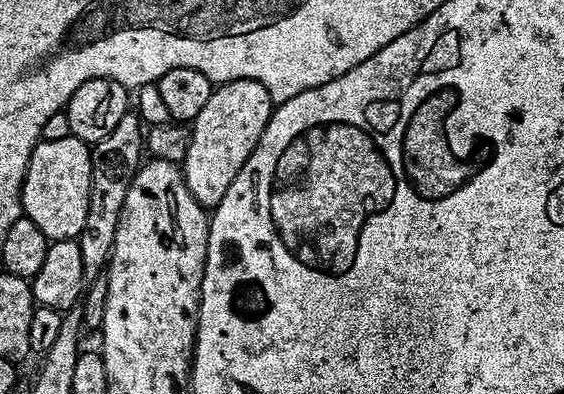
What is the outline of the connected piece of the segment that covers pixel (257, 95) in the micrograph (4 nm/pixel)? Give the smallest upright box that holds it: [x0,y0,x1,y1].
[183,80,274,208]

